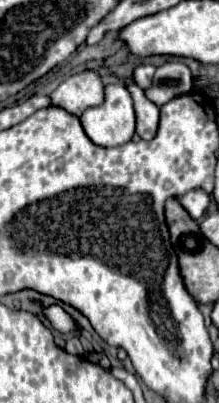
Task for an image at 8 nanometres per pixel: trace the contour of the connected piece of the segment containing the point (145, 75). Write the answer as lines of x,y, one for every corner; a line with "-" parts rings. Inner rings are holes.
143,64
143,66
137,66
135,74
133,74
133,80
137,82
139,88
147,90
151,86
151,78
153,78
153,72
155,72
155,66
151,64

